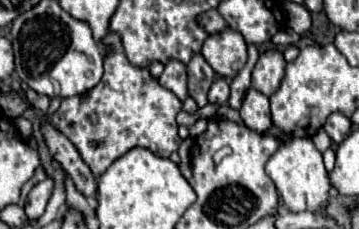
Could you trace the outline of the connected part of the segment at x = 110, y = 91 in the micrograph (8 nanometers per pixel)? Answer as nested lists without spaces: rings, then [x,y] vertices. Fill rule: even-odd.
[[[116,32],[102,38],[104,44],[104,76],[102,80],[80,96],[62,98],[60,108],[52,114],[50,124],[60,130],[80,152],[94,176],[100,176],[116,158],[128,150],[142,146],[154,154],[168,158],[180,146],[176,114],[182,102],[170,90],[162,88],[148,68],[132,66],[124,54],[122,38]],[[92,112],[98,114],[96,124],[90,120]]]

